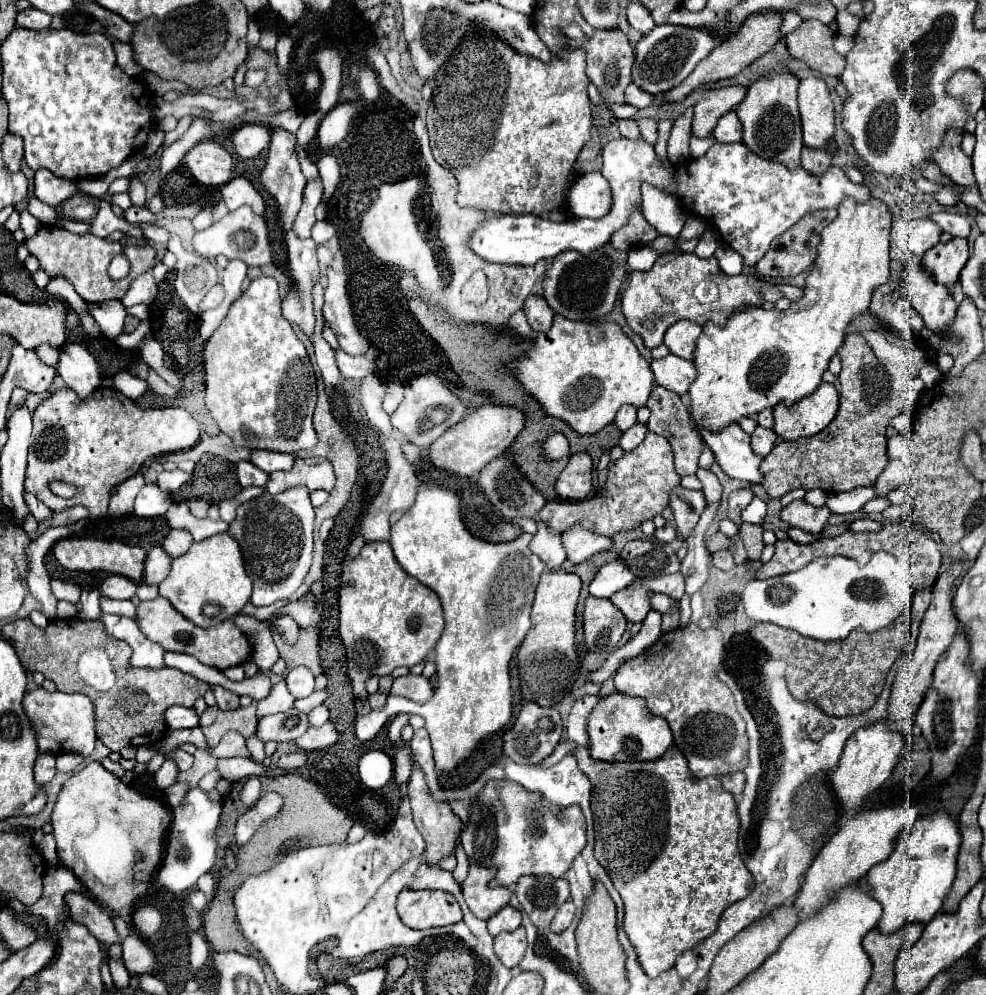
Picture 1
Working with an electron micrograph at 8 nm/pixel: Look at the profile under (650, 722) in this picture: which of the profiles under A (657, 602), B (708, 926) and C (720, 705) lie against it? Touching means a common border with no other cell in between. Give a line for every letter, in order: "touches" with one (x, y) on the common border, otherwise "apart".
A: apart
B: touches (626, 761)
C: touches (650, 711)

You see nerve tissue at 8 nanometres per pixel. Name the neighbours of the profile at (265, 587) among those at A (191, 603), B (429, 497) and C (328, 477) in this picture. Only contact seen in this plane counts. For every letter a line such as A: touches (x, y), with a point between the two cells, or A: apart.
A: touches (244, 562)
B: apart
C: touches (288, 489)

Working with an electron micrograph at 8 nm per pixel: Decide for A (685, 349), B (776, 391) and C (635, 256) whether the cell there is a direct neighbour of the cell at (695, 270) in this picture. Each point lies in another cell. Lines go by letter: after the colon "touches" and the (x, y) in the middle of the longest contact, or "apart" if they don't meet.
A: touches (679, 320)
B: touches (725, 322)
C: touches (645, 270)

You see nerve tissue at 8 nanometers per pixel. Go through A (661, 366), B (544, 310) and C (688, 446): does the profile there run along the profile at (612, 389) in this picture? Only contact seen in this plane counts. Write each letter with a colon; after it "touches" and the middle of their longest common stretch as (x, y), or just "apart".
A: touches (652, 372)
B: touches (549, 328)
C: touches (649, 394)

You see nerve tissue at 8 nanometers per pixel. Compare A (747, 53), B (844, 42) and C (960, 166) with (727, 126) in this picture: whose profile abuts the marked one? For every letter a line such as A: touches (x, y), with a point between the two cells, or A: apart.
A: apart
B: apart
C: apart

